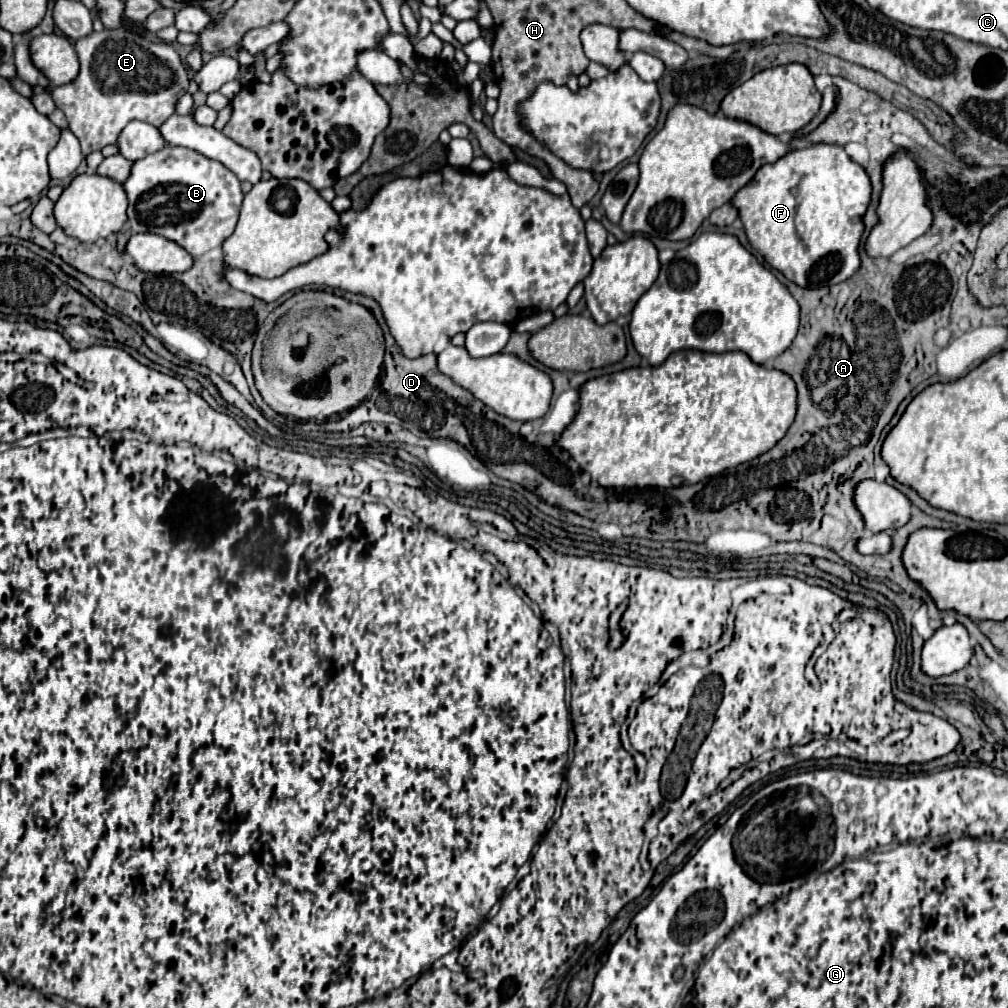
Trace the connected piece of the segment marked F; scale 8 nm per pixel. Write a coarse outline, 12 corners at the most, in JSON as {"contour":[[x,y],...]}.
{"contour":[[844,147],[766,163],[734,197],[798,287],[858,267],[872,185]]}

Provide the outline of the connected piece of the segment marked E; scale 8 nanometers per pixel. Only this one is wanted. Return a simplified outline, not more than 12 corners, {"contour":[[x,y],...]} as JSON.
{"contour":[[126,29],[80,37],[54,87],[82,153],[132,119],[162,125],[188,69]]}

